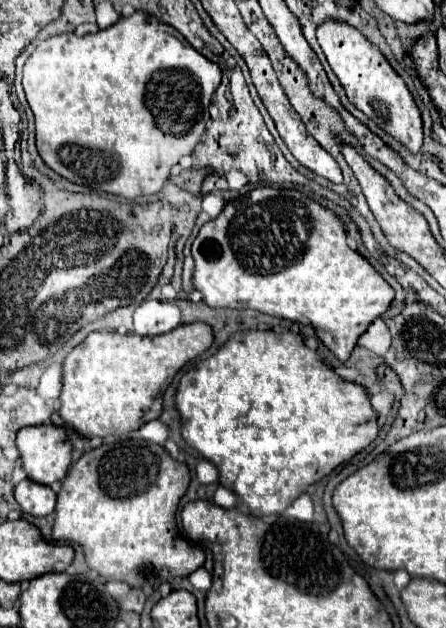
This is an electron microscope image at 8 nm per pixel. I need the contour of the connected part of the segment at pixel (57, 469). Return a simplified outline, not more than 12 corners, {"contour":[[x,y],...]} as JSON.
{"contour":[[23,428],[17,448],[31,480],[65,478],[73,452],[65,428]]}

